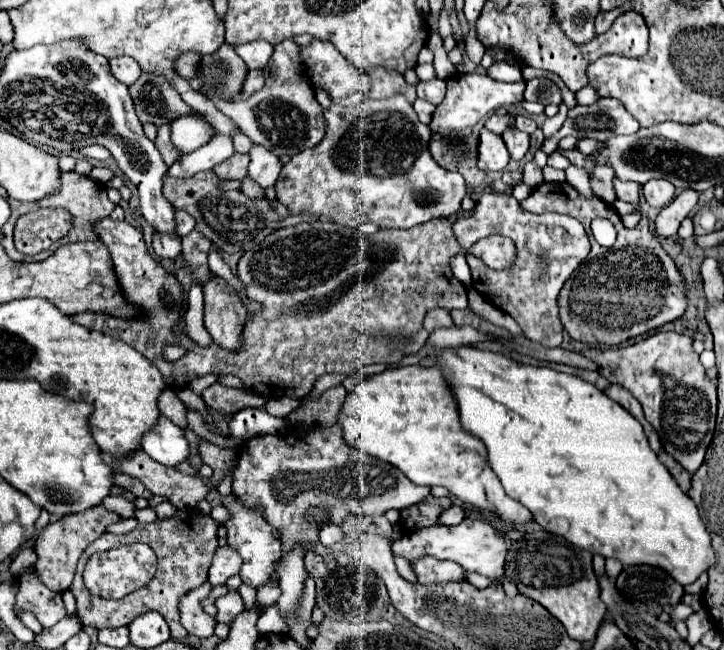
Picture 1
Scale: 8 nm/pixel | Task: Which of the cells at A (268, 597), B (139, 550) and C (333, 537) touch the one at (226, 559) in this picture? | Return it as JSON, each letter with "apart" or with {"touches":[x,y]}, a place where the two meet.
{"A":"apart","B":"apart","C":"apart"}

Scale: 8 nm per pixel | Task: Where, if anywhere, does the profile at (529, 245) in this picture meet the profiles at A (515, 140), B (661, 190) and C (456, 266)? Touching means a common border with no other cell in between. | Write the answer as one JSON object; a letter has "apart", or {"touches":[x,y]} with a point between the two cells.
{"A":"apart","B":"apart","C":{"touches":[470,269]}}

